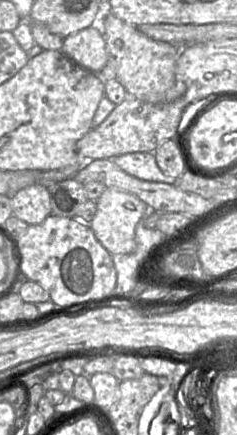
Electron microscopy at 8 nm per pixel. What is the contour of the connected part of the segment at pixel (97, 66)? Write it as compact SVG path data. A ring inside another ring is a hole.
M99 24L63 38L61 51L78 66L100 72L108 62L106 42Z

